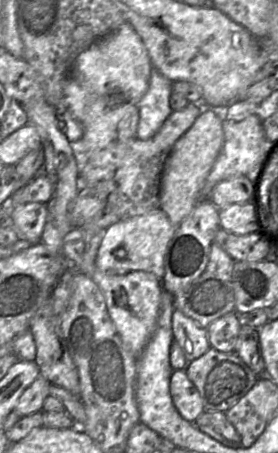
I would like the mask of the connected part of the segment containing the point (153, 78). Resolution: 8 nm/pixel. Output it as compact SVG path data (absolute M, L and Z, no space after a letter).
M151 67L148 88L138 104L137 138L146 140L153 137L171 113L169 97L172 83Z

